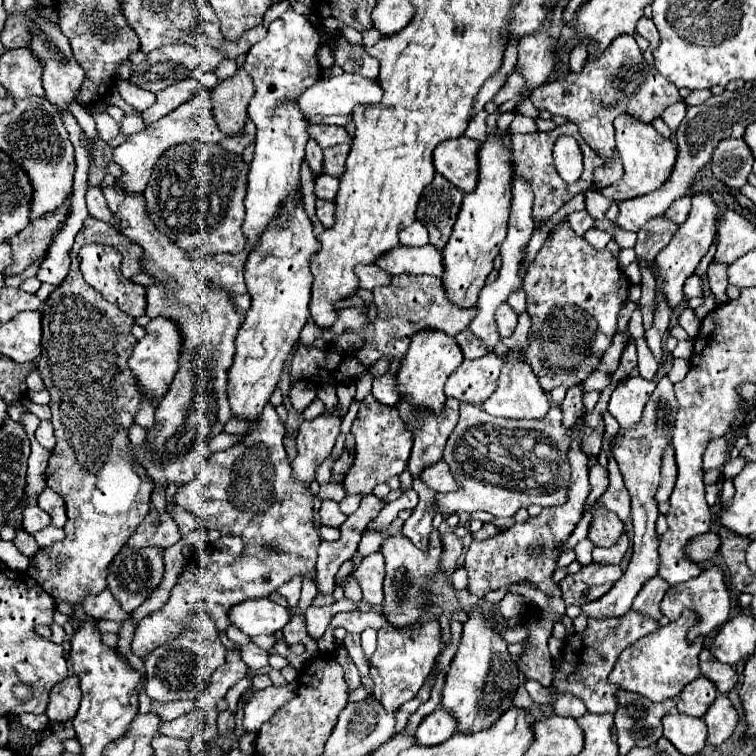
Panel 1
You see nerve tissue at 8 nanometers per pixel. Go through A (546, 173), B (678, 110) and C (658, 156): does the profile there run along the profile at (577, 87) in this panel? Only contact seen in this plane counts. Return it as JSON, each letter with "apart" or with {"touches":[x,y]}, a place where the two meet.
{"A":{"touches":[591,149]},"B":{"touches":[670,105]},"C":{"touches":[632,118]}}

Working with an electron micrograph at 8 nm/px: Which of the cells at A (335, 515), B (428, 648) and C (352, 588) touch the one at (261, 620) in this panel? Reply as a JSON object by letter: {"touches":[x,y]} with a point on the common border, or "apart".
{"A":"apart","B":"apart","C":"apart"}

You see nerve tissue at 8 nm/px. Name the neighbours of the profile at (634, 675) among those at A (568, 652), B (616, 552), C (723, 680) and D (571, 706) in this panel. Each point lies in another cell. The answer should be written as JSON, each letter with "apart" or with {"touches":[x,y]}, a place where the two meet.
{"A":{"touches":[619,655]},"B":"apart","C":{"touches":[698,662]},"D":"apart"}

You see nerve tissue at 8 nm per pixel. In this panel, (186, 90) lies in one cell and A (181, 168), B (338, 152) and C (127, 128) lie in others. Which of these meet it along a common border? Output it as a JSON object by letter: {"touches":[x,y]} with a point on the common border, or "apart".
{"A":"apart","B":"apart","C":{"touches":[143,118]}}

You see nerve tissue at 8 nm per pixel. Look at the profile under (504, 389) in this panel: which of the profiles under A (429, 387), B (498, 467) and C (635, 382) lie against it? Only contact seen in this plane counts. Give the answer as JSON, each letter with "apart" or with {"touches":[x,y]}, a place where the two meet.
{"A":"apart","B":{"touches":[513,418]},"C":"apart"}

